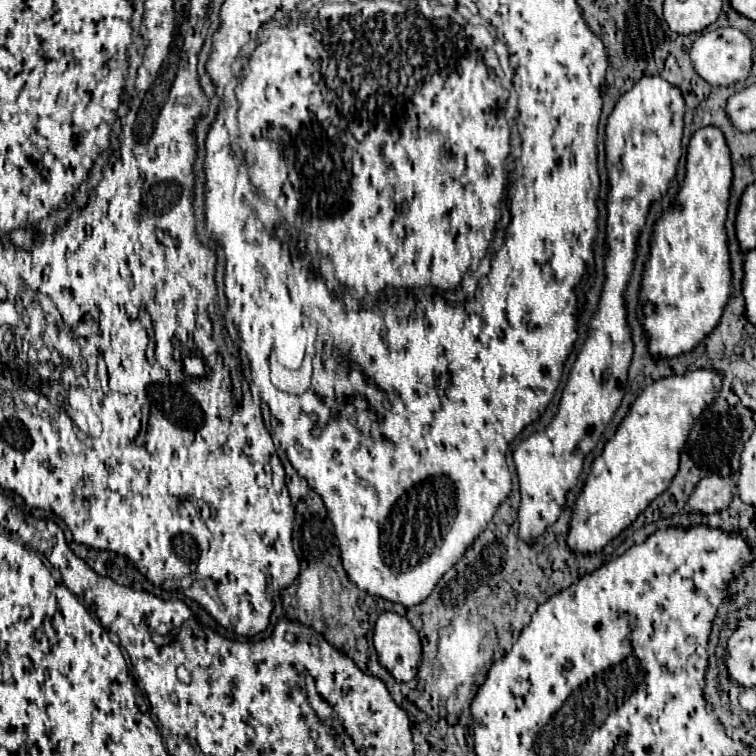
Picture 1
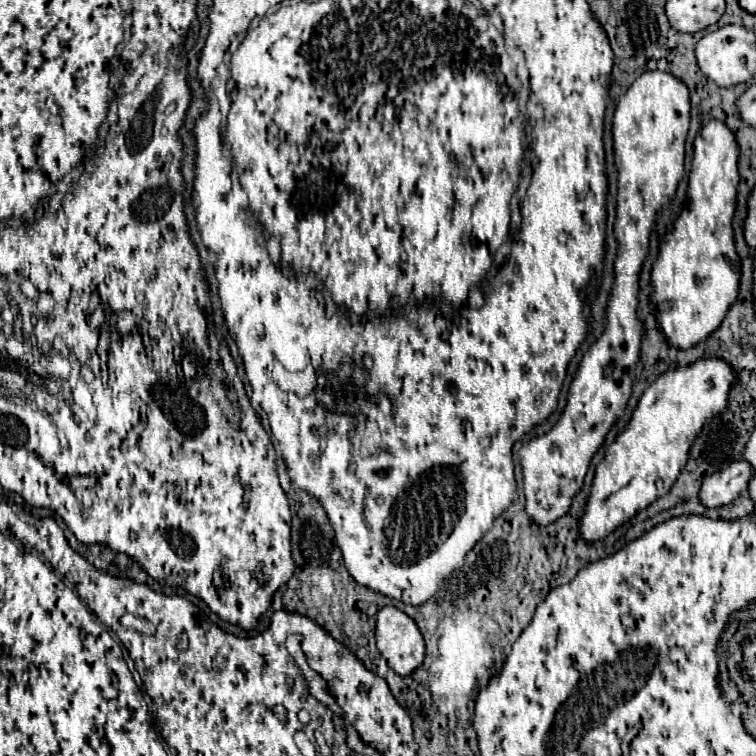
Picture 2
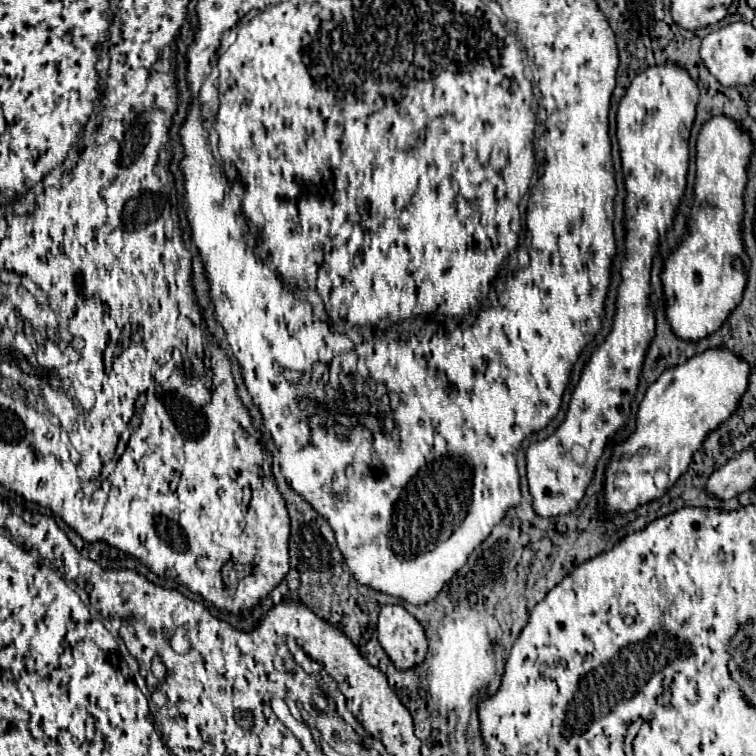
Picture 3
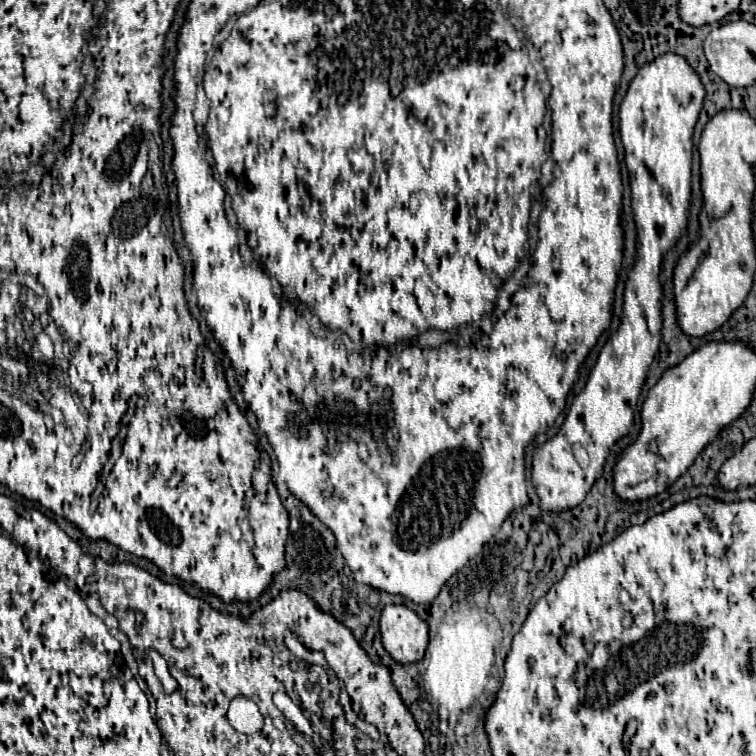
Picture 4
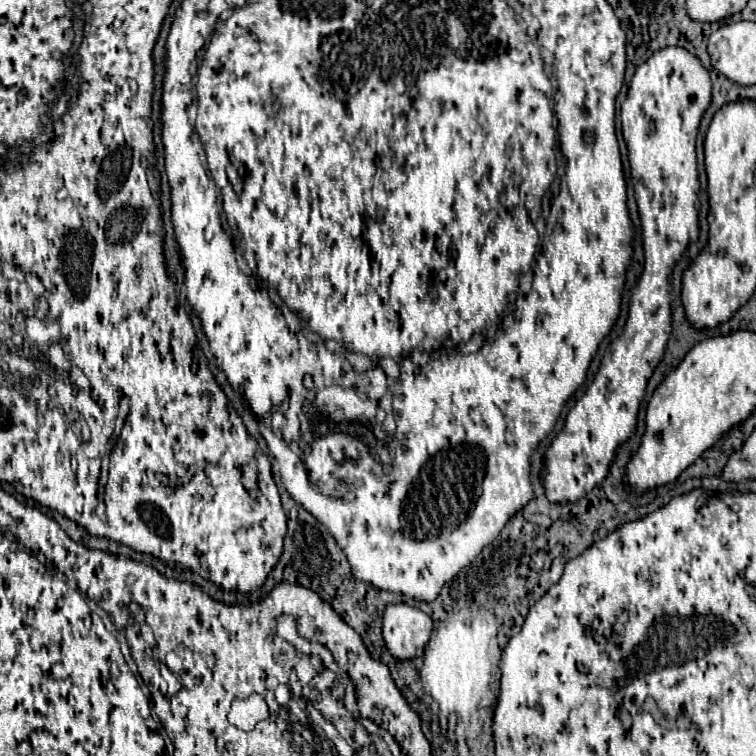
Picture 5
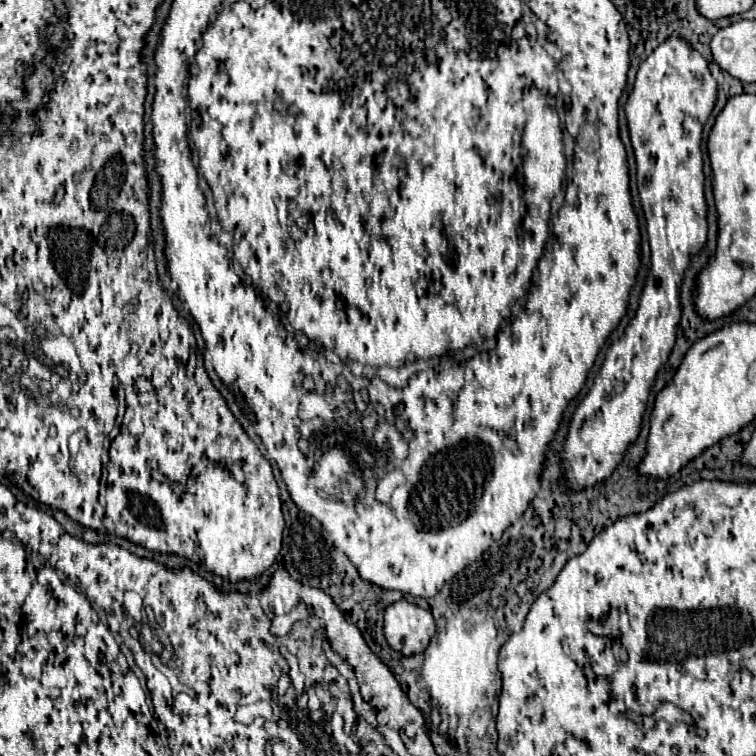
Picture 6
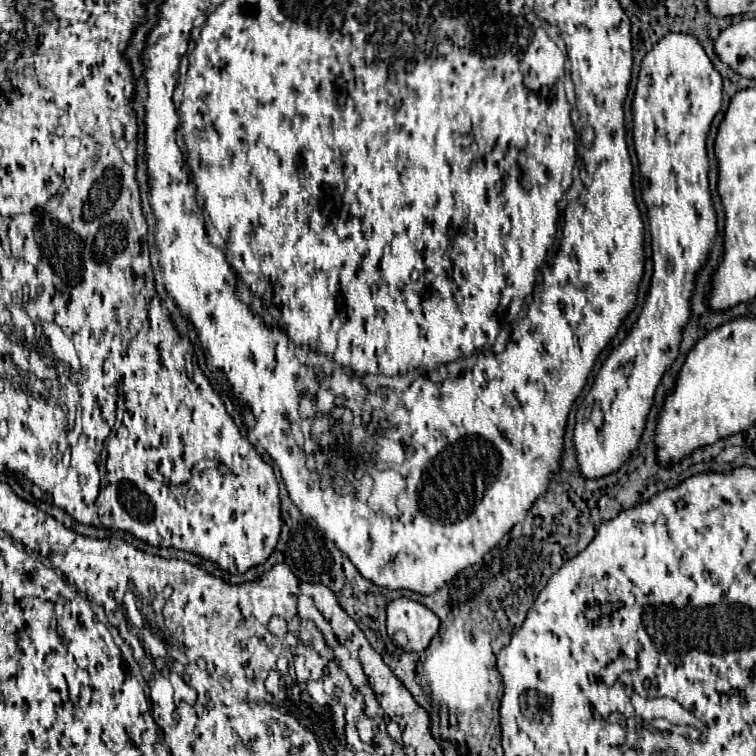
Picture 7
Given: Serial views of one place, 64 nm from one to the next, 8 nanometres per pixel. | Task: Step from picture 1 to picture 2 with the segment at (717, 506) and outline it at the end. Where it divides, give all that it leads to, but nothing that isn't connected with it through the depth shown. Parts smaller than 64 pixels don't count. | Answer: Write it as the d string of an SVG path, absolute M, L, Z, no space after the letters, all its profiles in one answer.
M740 460L732 462L728 468L714 472L702 482L700 504L706 508L720 508L730 504L734 498L746 492L746 482L752 476L752 468Z

